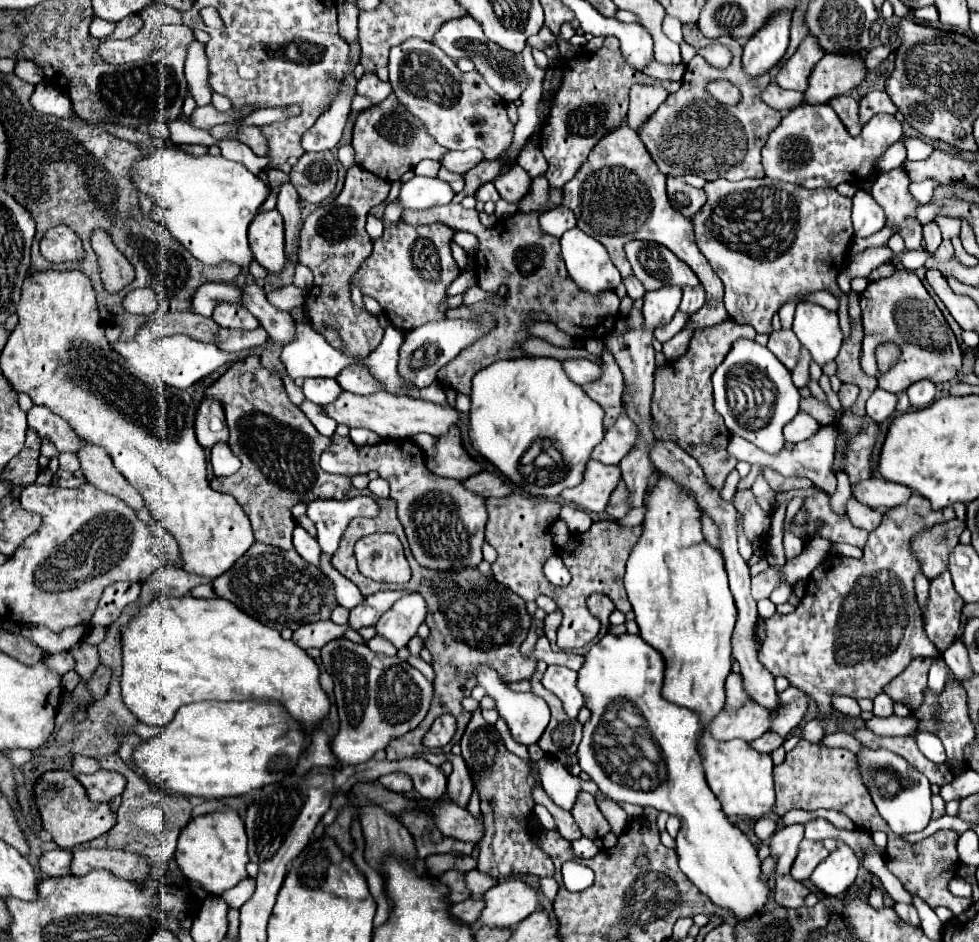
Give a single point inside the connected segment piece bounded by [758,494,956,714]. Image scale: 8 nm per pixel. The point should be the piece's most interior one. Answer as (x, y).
(858, 626)

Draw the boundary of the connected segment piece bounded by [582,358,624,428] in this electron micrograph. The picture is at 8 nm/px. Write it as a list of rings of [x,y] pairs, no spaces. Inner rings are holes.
[[[606,358],[602,360],[602,376],[594,382],[582,386],[582,390],[594,398],[604,410],[604,426],[612,426],[622,412],[622,390],[624,380],[620,368],[606,368]]]

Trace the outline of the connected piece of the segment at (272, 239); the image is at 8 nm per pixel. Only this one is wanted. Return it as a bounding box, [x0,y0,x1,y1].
[248,210,286,274]

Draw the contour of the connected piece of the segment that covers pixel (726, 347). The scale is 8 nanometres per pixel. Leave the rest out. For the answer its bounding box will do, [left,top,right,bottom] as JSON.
[652,320,756,490]

